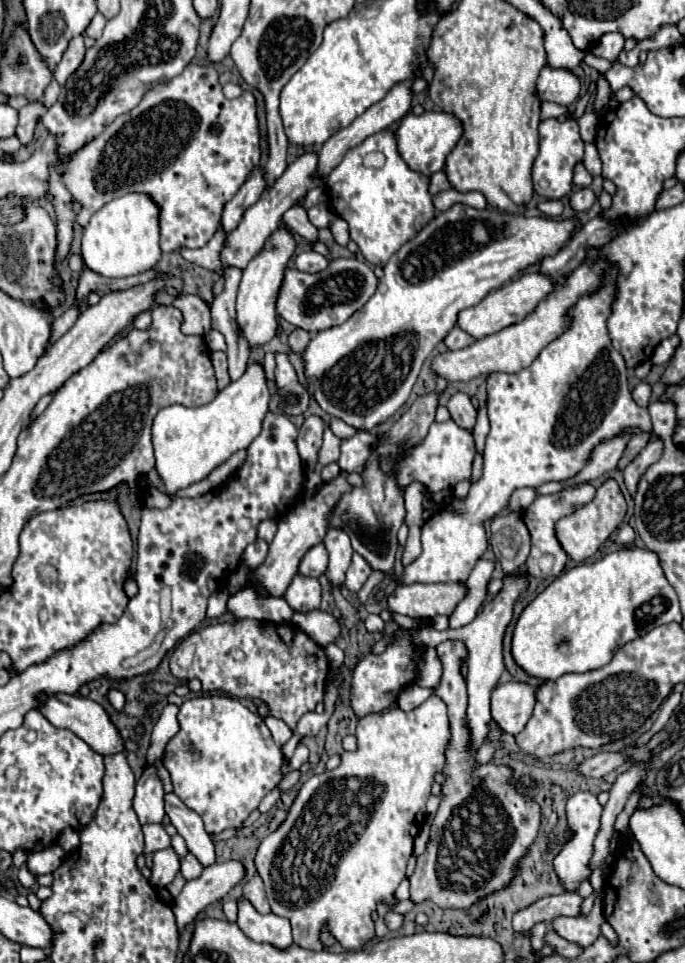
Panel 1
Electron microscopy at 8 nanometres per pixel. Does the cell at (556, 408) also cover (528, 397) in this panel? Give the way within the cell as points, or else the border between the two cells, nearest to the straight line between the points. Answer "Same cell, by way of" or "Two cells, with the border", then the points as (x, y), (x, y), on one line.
Same cell, by way of (542, 406)

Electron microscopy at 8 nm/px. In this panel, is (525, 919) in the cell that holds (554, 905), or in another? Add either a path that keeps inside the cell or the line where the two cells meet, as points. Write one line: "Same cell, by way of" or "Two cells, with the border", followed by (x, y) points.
Same cell, by way of (538, 912)

